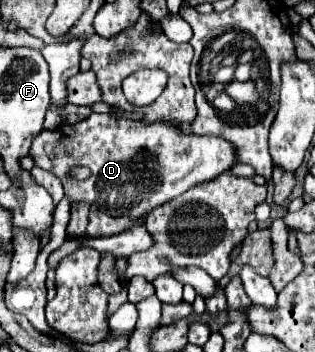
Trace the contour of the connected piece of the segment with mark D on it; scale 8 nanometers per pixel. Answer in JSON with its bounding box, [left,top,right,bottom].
[29,113,235,237]

